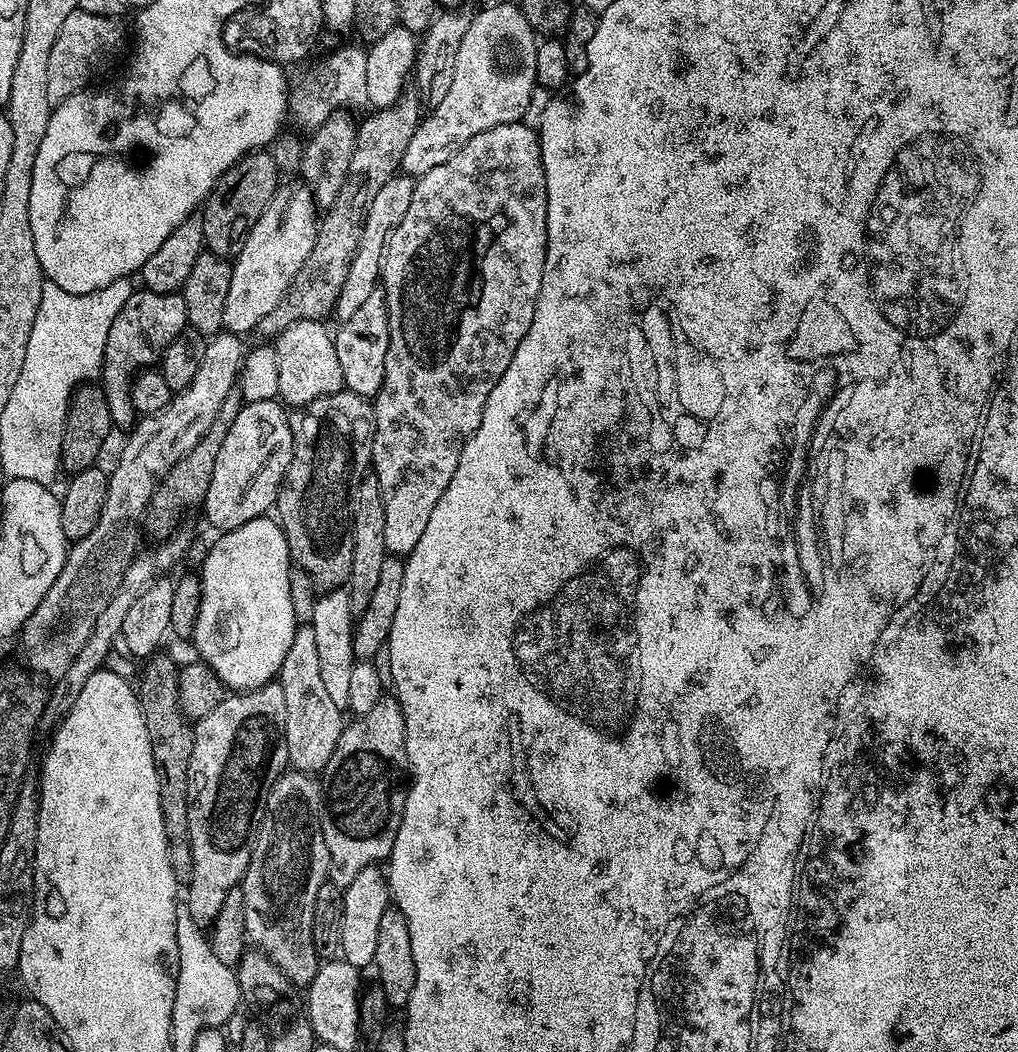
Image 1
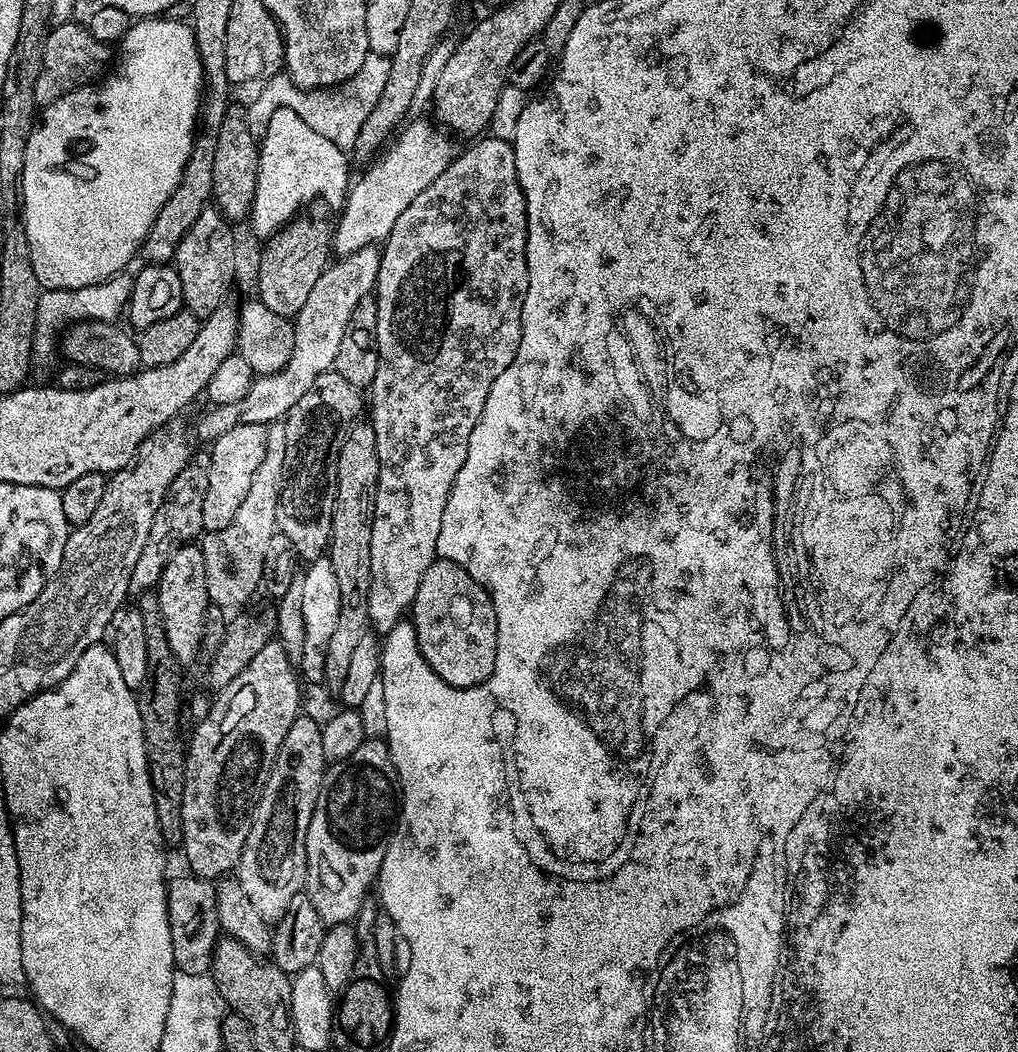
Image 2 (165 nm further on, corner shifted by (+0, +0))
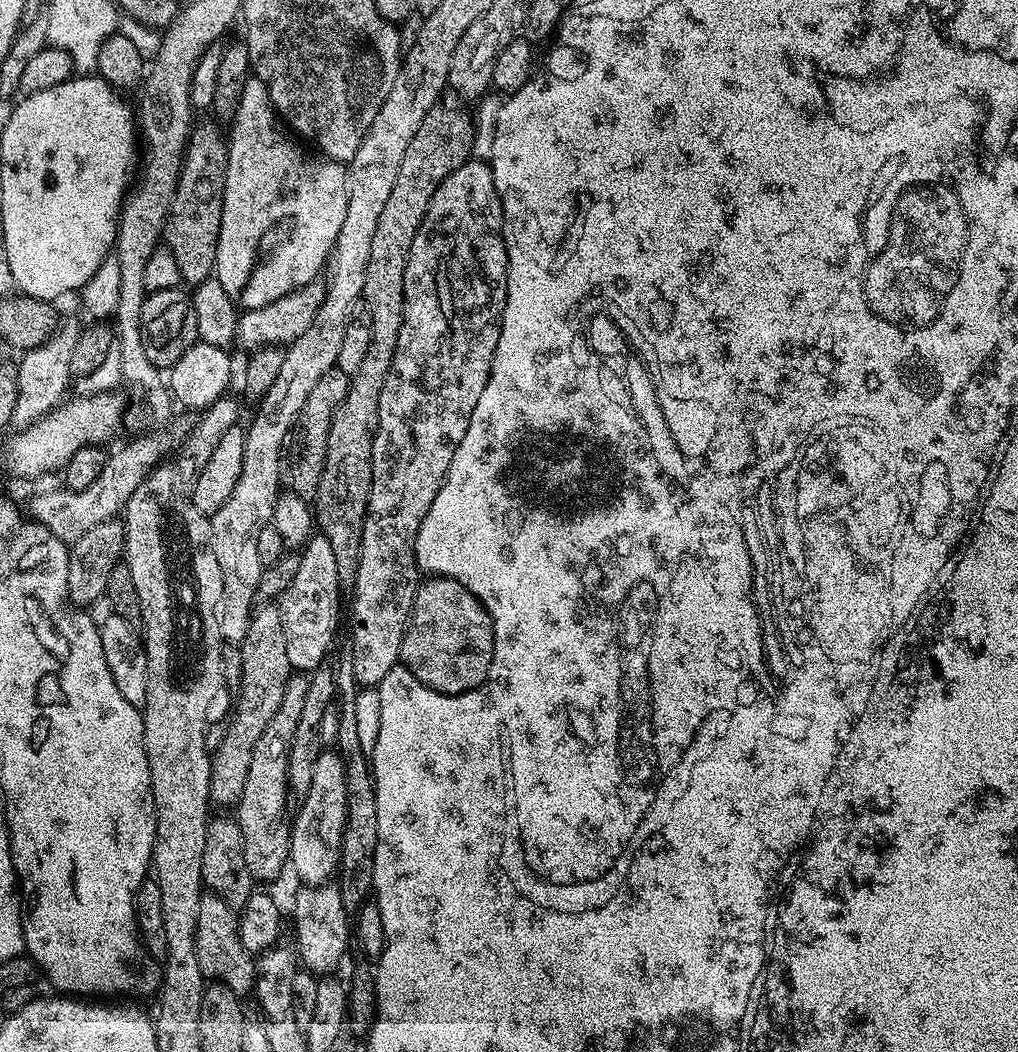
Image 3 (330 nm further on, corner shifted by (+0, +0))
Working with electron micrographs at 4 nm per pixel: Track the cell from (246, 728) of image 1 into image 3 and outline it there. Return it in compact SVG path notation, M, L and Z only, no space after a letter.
M268 602L257 607L246 630L246 638L239 645L240 697L236 700L233 724L227 725L220 745L211 753L212 777L210 778L211 803L240 803L240 795L246 786L246 774L250 774L250 758L262 730L270 726L278 706L282 706L282 694L286 694L286 682L293 675L290 658L286 658L286 634L282 631L282 614L275 603Z

